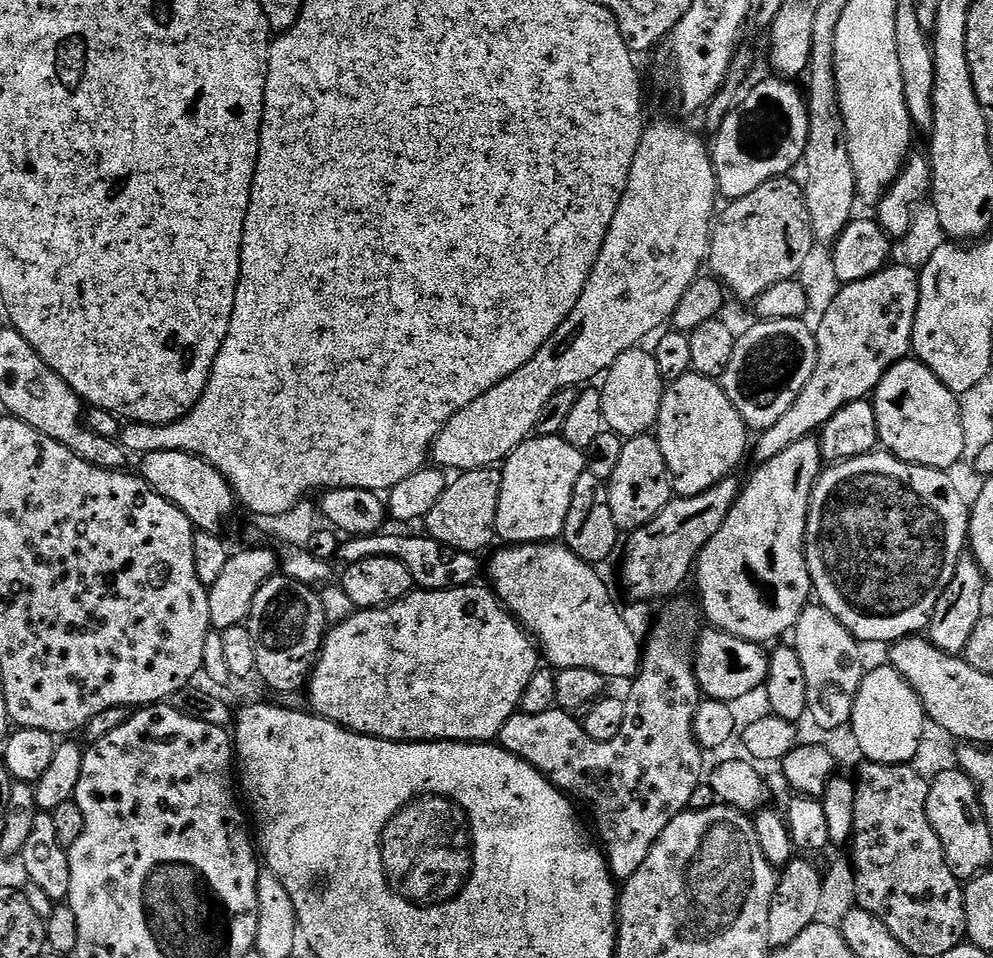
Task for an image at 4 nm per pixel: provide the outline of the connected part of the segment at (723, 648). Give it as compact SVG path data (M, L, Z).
M704 630L694 645L696 681L701 693L709 700L732 701L744 697L750 690L765 686L769 653L761 645L751 644L729 632Z

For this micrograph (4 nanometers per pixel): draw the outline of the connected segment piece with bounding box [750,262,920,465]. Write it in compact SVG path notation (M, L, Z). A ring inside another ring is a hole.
M906 263L894 264L865 280L845 283L837 297L819 313L821 314L820 325L815 325L814 328L818 350L814 374L810 374L810 382L802 386L802 394L794 398L794 406L790 406L790 410L786 410L786 414L782 414L782 418L778 418L774 426L763 429L757 435L760 436L757 440L755 437L750 456L751 459L756 459L757 465L770 462L770 458L775 458L778 454L782 454L782 450L794 446L794 442L802 442L813 434L819 433L824 424L848 403L871 397L885 374L899 360L909 359L912 352L914 318L918 314L920 274L917 269Z

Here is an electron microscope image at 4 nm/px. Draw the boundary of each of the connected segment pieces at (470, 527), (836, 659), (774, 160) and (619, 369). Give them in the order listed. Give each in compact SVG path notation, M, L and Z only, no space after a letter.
M493 466L491 468L475 468L473 472L459 473L447 485L445 492L439 498L430 510L428 516L422 520L423 526L426 529L427 535L431 536L433 540L444 544L447 548L453 548L456 552L471 552L473 554L480 554L483 548L491 549L492 543L497 543L498 537L496 534L496 519L498 518L498 502L502 494L502 471L499 467Z
M809 604L804 608L792 631L792 647L798 654L806 677L807 715L822 730L830 732L844 729L851 723L853 702L866 671L860 659L860 642L821 604Z
M772 78L756 84L728 113L722 122L720 131L715 133L716 145L711 145L712 165L716 175L716 186L721 197L731 202L738 198L746 198L746 194L754 194L758 186L771 180L778 180L789 175L792 167L799 165L804 159L806 142L808 141L808 102L803 91L795 88L788 78Z
M637 346L618 354L618 358L614 358L614 366L608 368L602 383L604 383L604 388L601 387L599 393L602 398L604 423L609 433L617 432L620 438L631 438L651 433L655 429L666 383L662 378L662 374L659 373L658 364L655 362L653 353L647 347Z

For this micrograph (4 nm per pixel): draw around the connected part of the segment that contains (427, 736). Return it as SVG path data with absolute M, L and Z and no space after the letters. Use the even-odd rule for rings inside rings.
M479 583L468 584L464 588L447 588L441 592L430 592L427 590L413 590L408 595L403 596L400 600L388 604L385 608L370 608L367 610L356 610L348 620L335 625L324 637L324 647L320 649L320 655L317 659L315 668L312 669L312 675L306 685L306 695L311 711L315 715L326 718L330 722L342 725L343 728L349 728L351 732L357 732L363 736L377 736L380 740L394 740L397 742L492 742L497 739L502 730L502 726L506 726L506 722L516 713L520 707L520 699L522 698L522 690L526 690L526 685L530 683L530 678L534 678L537 668L541 667L542 656L538 651L537 645L531 636L525 632L524 627L520 625L520 621L500 603L500 597L496 595L491 587L485 586L480 588Z

